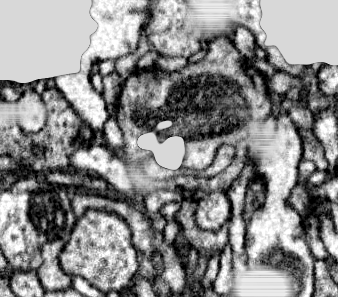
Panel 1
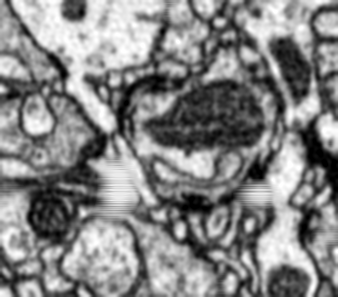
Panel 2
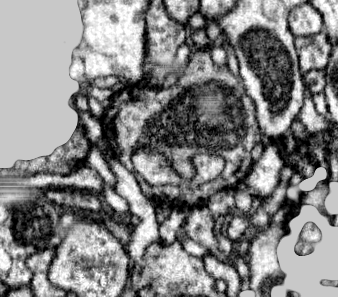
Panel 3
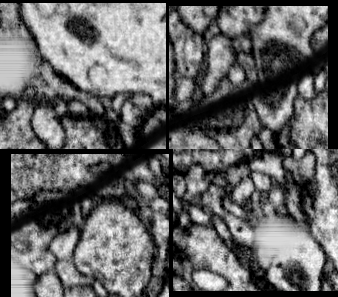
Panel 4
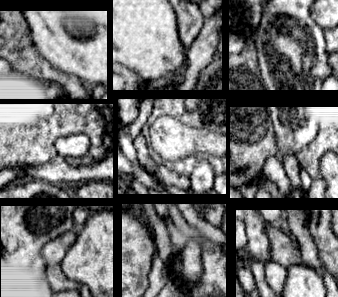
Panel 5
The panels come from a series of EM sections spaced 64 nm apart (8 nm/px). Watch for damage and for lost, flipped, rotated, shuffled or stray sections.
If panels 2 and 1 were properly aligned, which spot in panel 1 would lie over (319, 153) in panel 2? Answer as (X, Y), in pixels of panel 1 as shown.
(316, 142)

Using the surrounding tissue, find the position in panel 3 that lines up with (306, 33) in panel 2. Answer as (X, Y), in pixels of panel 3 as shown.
(281, 30)

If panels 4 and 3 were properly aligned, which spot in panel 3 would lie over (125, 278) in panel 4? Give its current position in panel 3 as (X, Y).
(101, 290)

